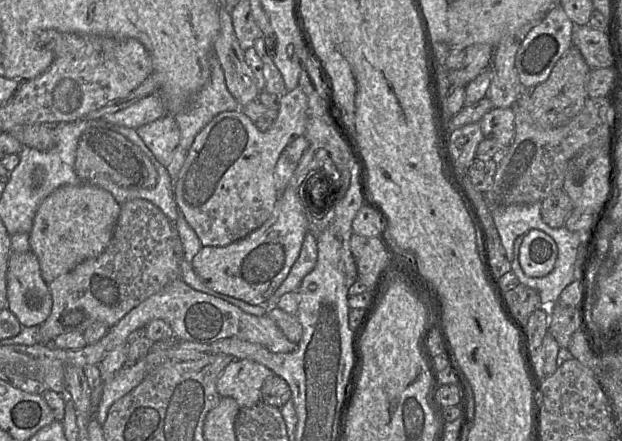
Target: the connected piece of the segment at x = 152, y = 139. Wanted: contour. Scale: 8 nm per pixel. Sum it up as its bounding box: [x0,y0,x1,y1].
[136,114,180,168]

